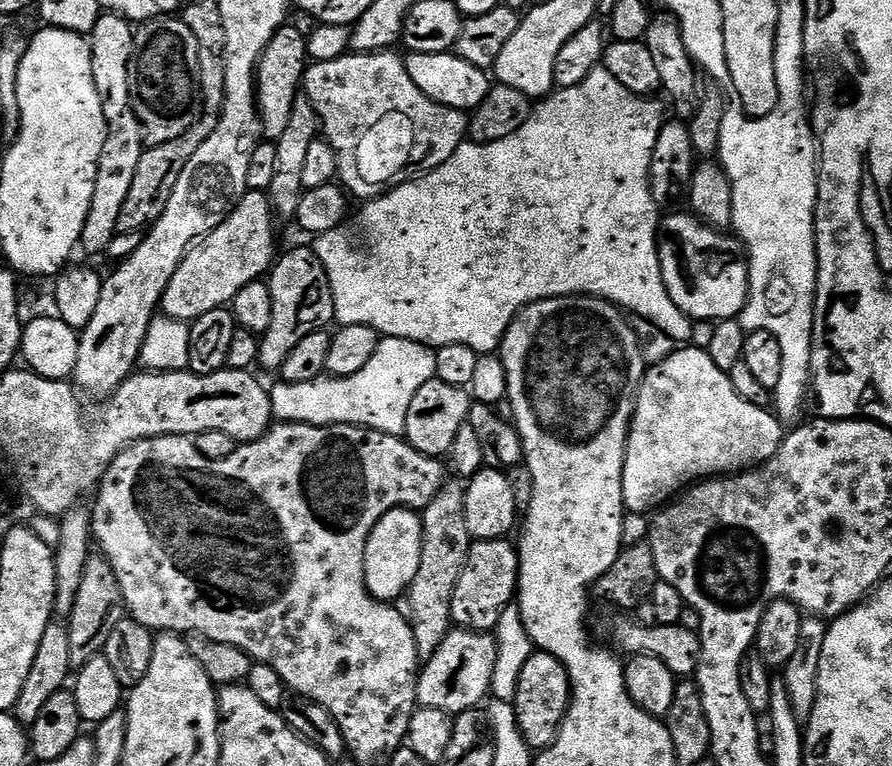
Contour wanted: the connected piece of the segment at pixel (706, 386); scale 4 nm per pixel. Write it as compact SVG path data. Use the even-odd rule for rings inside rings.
M677 347L645 371L636 389L636 406L632 409L628 444L624 448L625 509L648 514L697 482L739 474L765 464L784 441L786 432L780 427L781 421L767 407L746 402L746 398L736 393L731 375L718 370L705 349Z

